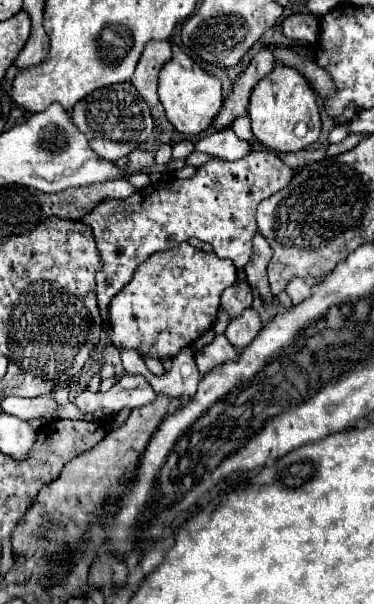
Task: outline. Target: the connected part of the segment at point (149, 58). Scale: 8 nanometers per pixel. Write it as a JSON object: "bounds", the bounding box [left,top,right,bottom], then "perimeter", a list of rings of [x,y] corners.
{"bounds":[131,41,171,109],"perimeter":[[[167,41],[149,43],[149,47],[145,47],[137,63],[135,75],[131,77],[131,85],[137,89],[137,93],[151,109],[159,105],[157,75],[159,75],[159,69],[169,61],[169,57],[171,57],[171,45]]]}

